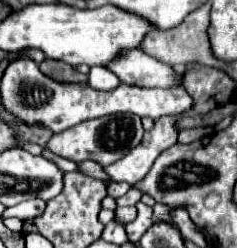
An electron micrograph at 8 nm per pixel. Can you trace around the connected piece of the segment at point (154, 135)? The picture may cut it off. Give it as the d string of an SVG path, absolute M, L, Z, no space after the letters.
M159 119L159 123L155 123L155 127L145 133L143 141L135 149L131 149L119 161L103 167L103 171L115 183L125 181L129 185L135 185L149 173L161 151L165 151L175 143L177 143L175 119Z

